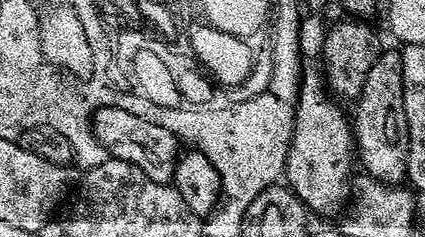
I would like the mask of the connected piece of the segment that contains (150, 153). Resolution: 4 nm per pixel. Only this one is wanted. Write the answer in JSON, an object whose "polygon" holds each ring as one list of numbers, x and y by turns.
{"polygon":[[116,106,98,108,92,117,92,131,95,141,107,148,109,155,116,160,132,162,148,178,161,184,168,184,174,178,174,166,180,155,180,141,164,126,156,126,136,114,120,110]]}

